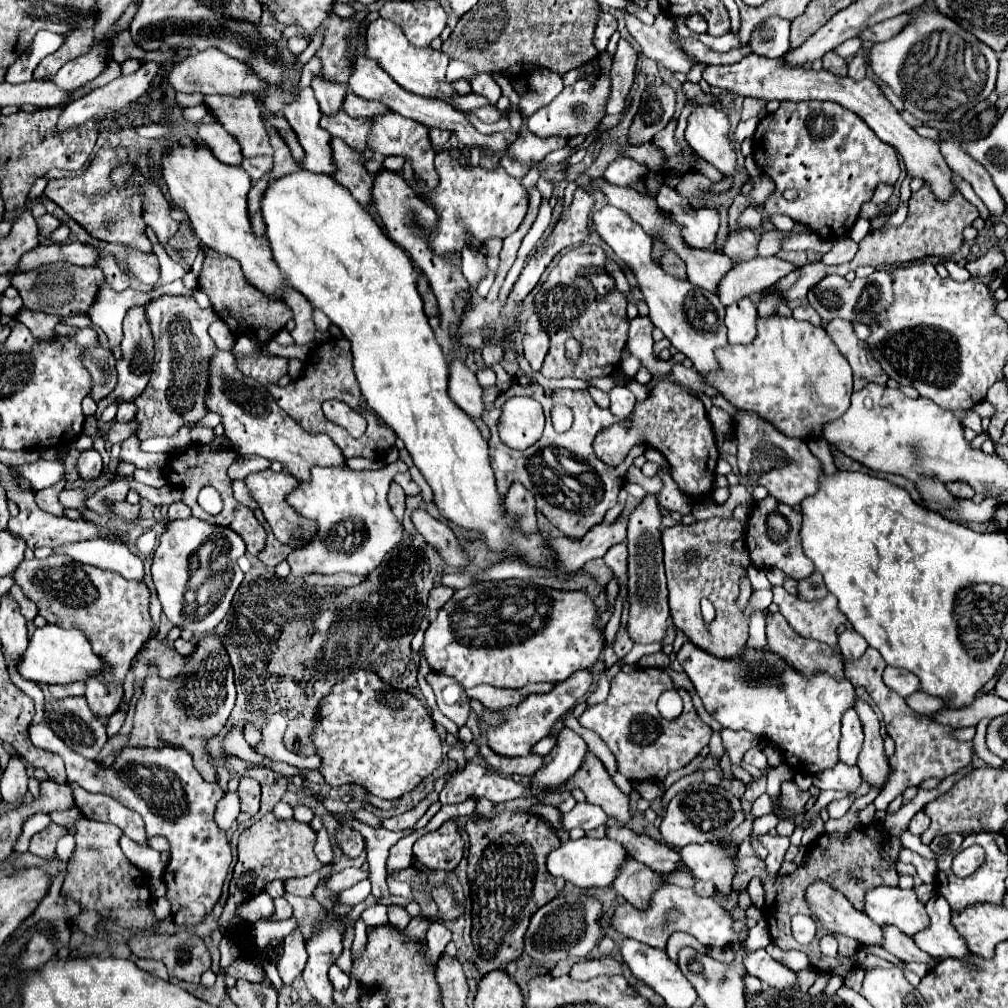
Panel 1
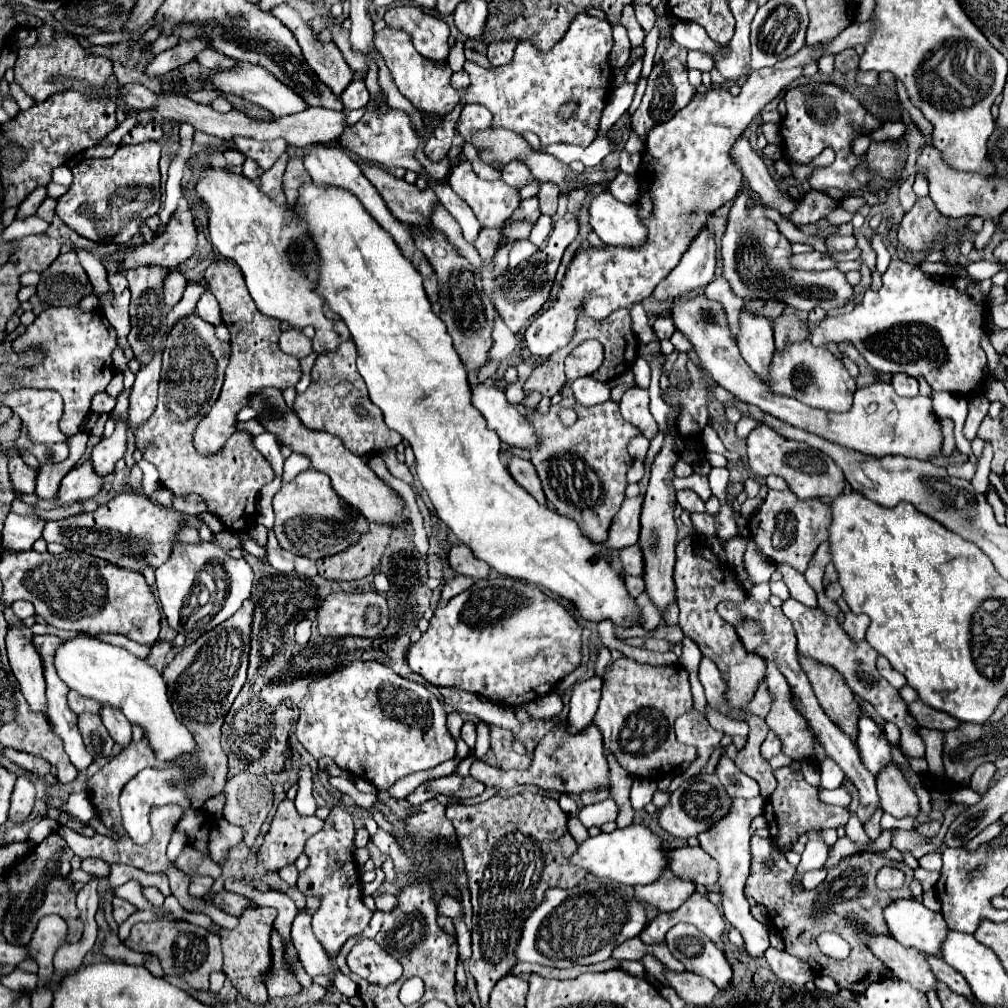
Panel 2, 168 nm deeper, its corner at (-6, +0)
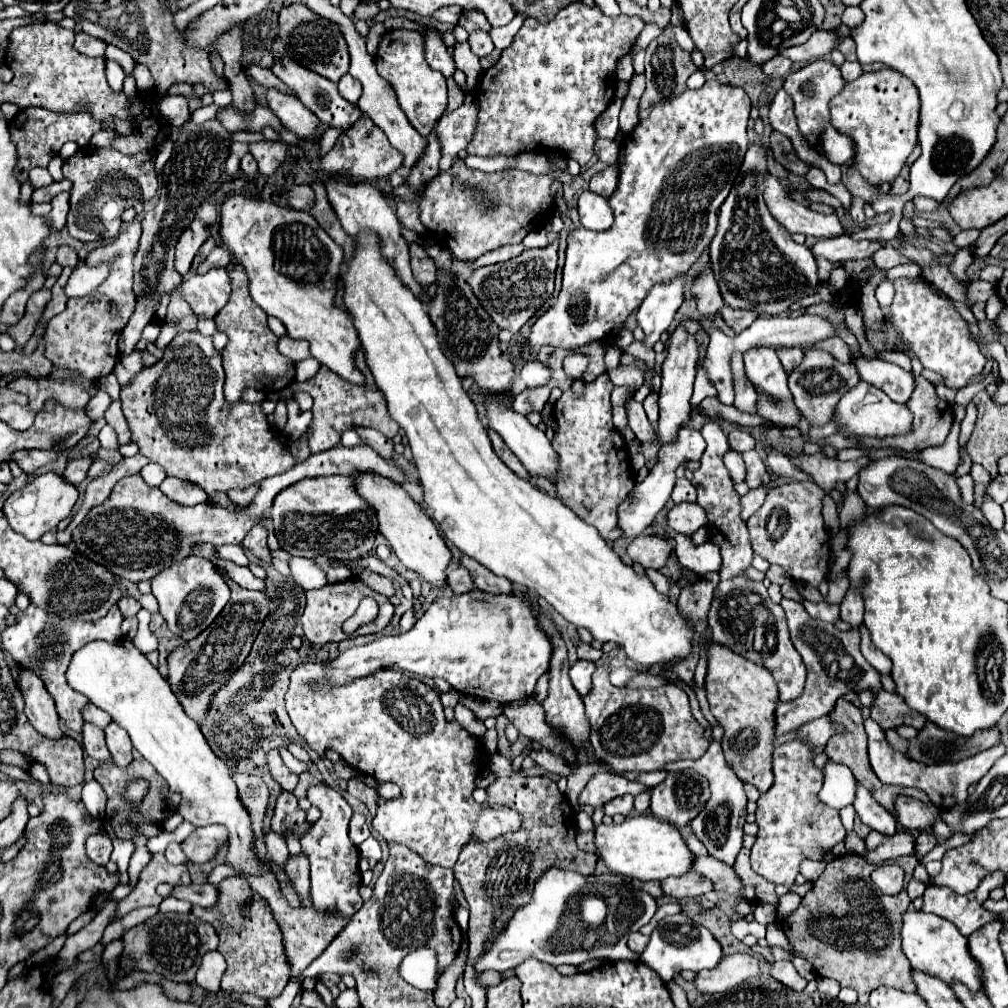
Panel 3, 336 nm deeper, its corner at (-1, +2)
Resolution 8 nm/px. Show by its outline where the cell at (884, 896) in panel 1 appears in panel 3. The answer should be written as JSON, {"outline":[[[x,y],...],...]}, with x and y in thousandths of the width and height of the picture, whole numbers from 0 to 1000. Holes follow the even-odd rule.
{"outline":[[[899,904],[895,908],[895,943],[907,961],[929,967],[938,975],[948,971],[960,977],[964,983],[974,983],[972,959],[960,945],[960,932],[950,926],[948,918],[942,914],[915,904]]]}

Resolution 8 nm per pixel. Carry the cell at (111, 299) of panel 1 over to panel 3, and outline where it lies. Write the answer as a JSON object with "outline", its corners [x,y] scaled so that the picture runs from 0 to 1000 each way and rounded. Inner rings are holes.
{"outline":[[[62,191],[52,199],[52,209],[48,213],[50,221],[52,221],[52,225],[56,225],[56,229],[65,223],[65,213],[67,213],[67,191]]]}

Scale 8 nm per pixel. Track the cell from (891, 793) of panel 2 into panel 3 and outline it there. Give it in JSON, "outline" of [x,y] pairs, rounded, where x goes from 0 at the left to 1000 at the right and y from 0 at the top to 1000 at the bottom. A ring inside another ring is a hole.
{"outline":[[[891,789],[891,795],[887,799],[891,816],[897,822],[919,822],[927,816],[927,813],[933,811],[931,801],[921,801],[915,795],[899,789]]]}

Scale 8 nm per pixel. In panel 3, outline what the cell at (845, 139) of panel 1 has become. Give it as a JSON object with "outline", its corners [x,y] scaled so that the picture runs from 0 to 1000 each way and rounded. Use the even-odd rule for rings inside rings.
{"outline":[[[812,59],[808,63],[804,63],[802,66],[784,72],[778,78],[778,90],[786,96],[788,100],[788,112],[790,112],[790,120],[792,120],[792,128],[798,134],[798,138],[802,140],[802,144],[806,148],[810,148],[815,156],[817,150],[813,146],[813,130],[817,128],[817,124],[823,122],[823,98],[829,96],[835,88],[837,88],[839,80],[833,74],[833,68],[817,59]]]}

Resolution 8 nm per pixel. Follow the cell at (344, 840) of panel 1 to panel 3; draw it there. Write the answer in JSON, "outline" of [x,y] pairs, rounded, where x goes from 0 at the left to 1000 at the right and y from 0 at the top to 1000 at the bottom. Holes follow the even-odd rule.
{"outline":[[[351,807],[349,814],[347,814],[347,832],[349,832],[349,836],[351,836],[351,838],[357,838],[357,836],[359,836],[361,832],[365,832],[365,830],[367,830],[367,822],[365,822],[365,818],[363,818],[361,809]]]}

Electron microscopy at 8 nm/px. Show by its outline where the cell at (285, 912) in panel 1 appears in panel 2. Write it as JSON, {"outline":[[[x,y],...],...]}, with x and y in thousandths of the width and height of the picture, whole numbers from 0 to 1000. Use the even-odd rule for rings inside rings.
{"outline":[[[245,900],[239,910],[237,918],[233,922],[219,922],[219,936],[221,936],[221,963],[225,971],[231,975],[231,979],[249,995],[263,997],[269,989],[263,979],[263,969],[269,963],[269,922],[271,912],[275,910],[275,904],[271,900]]]}

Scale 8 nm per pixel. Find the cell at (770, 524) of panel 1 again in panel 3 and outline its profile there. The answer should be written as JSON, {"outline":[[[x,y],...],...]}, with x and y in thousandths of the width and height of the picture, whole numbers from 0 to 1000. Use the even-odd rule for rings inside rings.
{"outline":[[[806,477],[778,479],[760,491],[758,501],[742,515],[742,529],[750,551],[778,563],[788,576],[812,582],[821,572],[821,527],[815,517],[817,487]]]}

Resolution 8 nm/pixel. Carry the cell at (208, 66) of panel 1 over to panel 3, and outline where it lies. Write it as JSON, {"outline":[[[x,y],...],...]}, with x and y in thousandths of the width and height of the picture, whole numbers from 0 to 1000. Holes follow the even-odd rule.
{"outline":[[[264,88],[264,100],[266,106],[276,114],[276,118],[282,122],[282,126],[296,136],[310,136],[312,128],[315,126],[315,116],[308,112],[292,94],[280,92],[276,88]]]}

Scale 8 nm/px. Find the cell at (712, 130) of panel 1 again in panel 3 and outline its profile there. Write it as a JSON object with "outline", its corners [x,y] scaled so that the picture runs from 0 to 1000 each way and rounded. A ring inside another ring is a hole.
{"outline":[[[764,172],[758,174],[758,199],[766,215],[784,231],[798,231],[810,237],[827,235],[835,231],[835,223],[829,213],[815,213],[792,201],[778,189],[774,180]]]}

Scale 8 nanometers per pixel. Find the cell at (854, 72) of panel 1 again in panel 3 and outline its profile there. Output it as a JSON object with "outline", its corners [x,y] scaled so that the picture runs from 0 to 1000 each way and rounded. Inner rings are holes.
{"outline":[[[847,61],[847,63],[837,63],[837,64],[833,64],[833,70],[835,70],[835,76],[837,76],[837,80],[847,80],[847,78],[851,78],[857,70],[855,70],[855,66],[853,66],[853,63],[851,61]]]}

